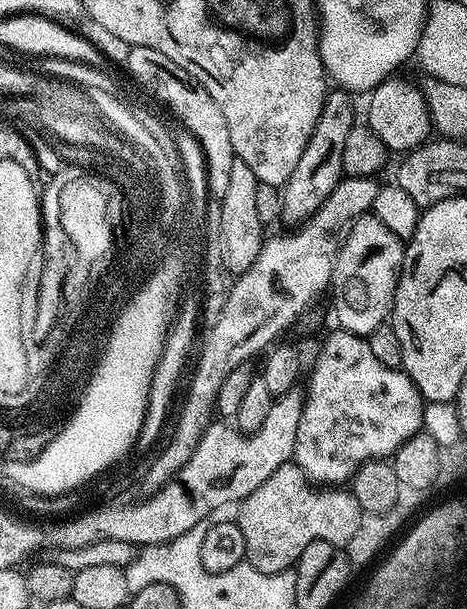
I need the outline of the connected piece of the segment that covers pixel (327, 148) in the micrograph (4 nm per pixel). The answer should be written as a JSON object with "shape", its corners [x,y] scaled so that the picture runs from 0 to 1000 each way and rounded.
{"shape":[[[711,148],[694,161],[690,187],[681,187],[681,200],[672,207],[672,220],[664,220],[664,233],[655,233],[655,246],[647,246],[647,259],[638,259],[638,273],[630,273],[630,286],[604,305],[608,325],[610,363],[640,365],[657,360],[698,328],[707,312],[739,294],[732,273],[732,246],[741,240],[741,227],[749,213],[767,200],[762,171],[756,153],[743,148]]]}

